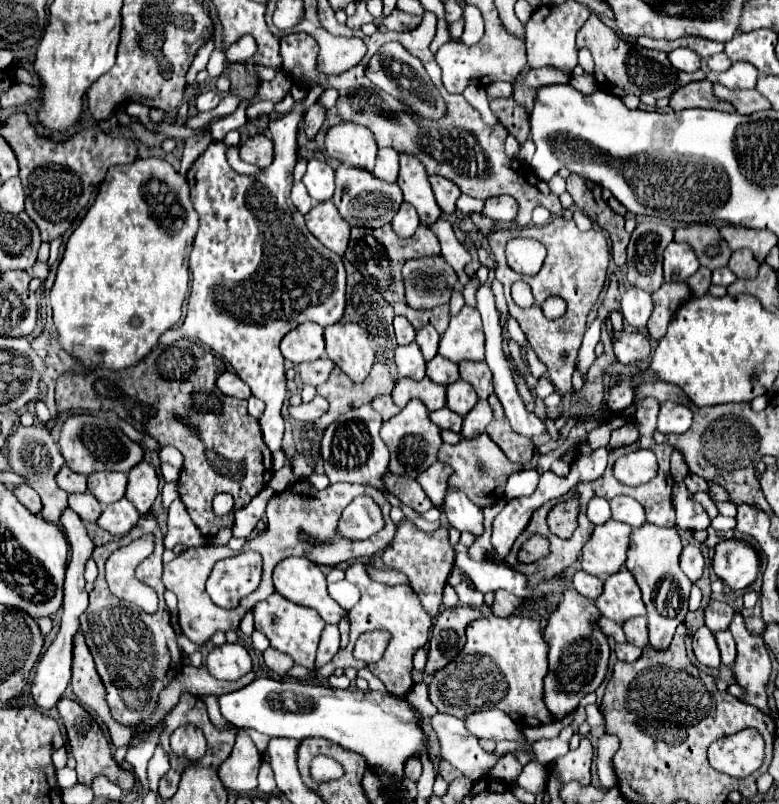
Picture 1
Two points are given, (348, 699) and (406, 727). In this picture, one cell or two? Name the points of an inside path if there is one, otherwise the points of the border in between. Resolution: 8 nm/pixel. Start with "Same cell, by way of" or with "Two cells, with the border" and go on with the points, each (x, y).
Same cell, by way of (377, 717)

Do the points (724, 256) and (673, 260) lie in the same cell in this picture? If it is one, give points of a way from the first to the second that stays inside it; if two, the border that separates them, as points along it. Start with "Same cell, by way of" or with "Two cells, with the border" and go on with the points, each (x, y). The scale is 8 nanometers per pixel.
Two cells, with the border (673, 241), (691, 244), (692, 248), (694, 249), (694, 252), (696, 253), (696, 256), (698, 257), (701, 267)

